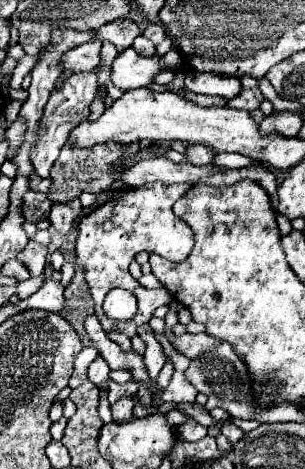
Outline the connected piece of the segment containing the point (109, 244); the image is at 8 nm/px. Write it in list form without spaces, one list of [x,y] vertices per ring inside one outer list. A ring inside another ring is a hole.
[[[152,183],[142,187],[130,187],[120,197],[112,197],[98,209],[90,211],[88,215],[80,217],[78,221],[78,237],[76,237],[76,261],[84,271],[84,279],[90,287],[92,299],[94,299],[94,311],[104,327],[104,331],[120,331],[128,337],[138,335],[138,325],[144,325],[152,319],[156,307],[168,305],[172,301],[172,295],[166,289],[144,289],[140,283],[128,273],[128,265],[134,261],[134,255],[140,251],[150,251],[179,263],[188,257],[192,251],[194,239],[192,229],[180,221],[172,213],[172,205],[190,189],[190,185],[164,185],[164,183]],[[122,287],[134,293],[138,299],[138,313],[136,317],[128,321],[112,321],[102,311],[102,299],[104,295],[114,289]]]

